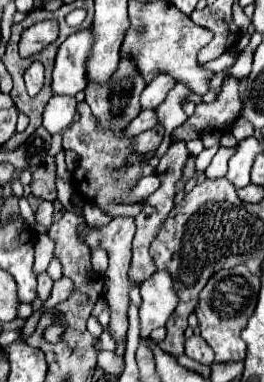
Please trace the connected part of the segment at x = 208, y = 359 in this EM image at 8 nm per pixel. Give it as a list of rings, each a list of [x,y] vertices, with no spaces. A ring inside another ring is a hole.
[[[192,335],[188,341],[186,341],[186,355],[202,365],[212,365],[214,363],[214,353],[212,349],[208,347],[208,343],[200,337],[200,335]]]

